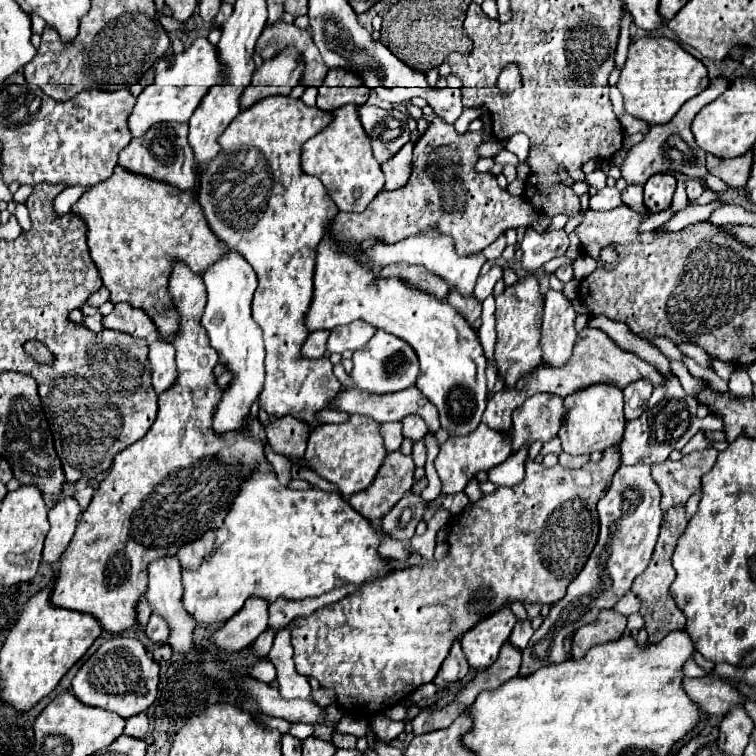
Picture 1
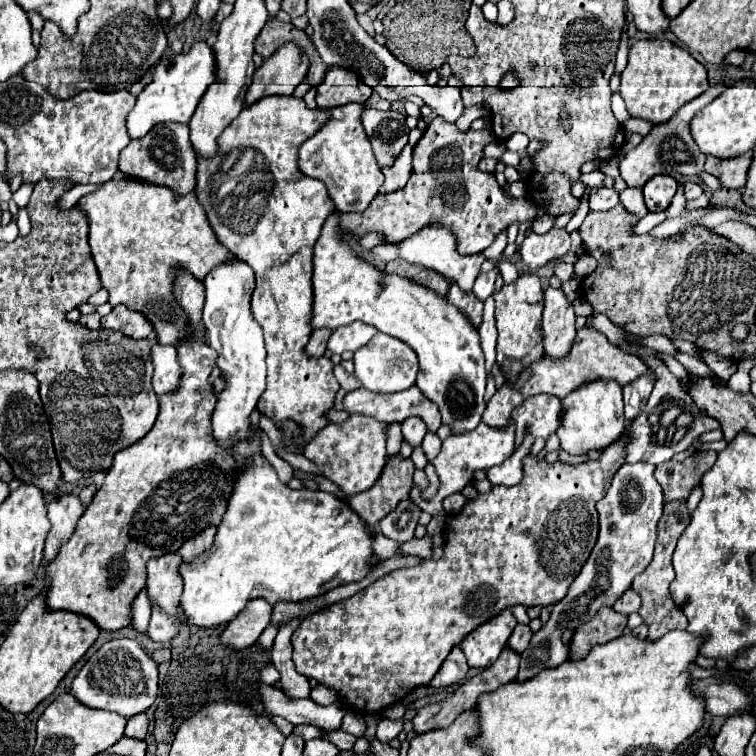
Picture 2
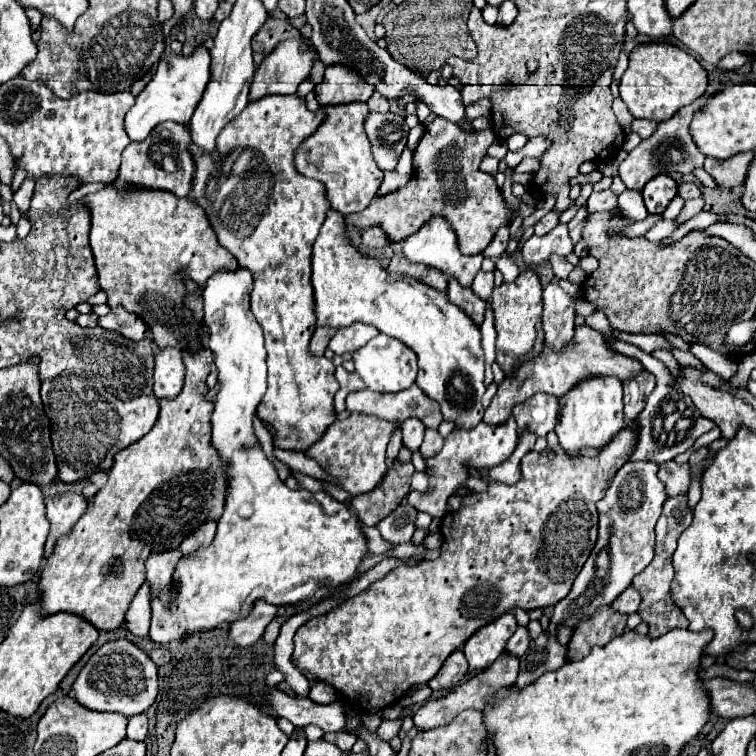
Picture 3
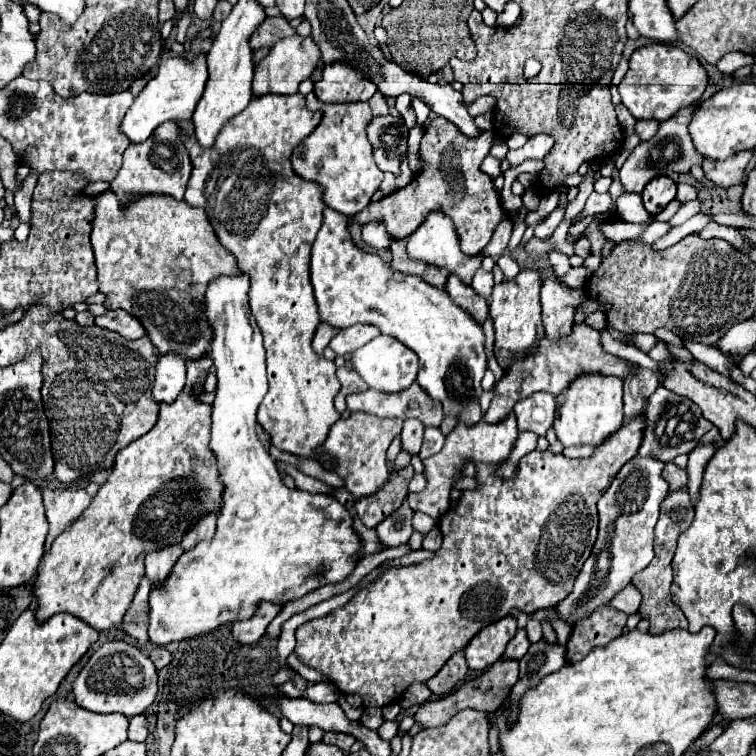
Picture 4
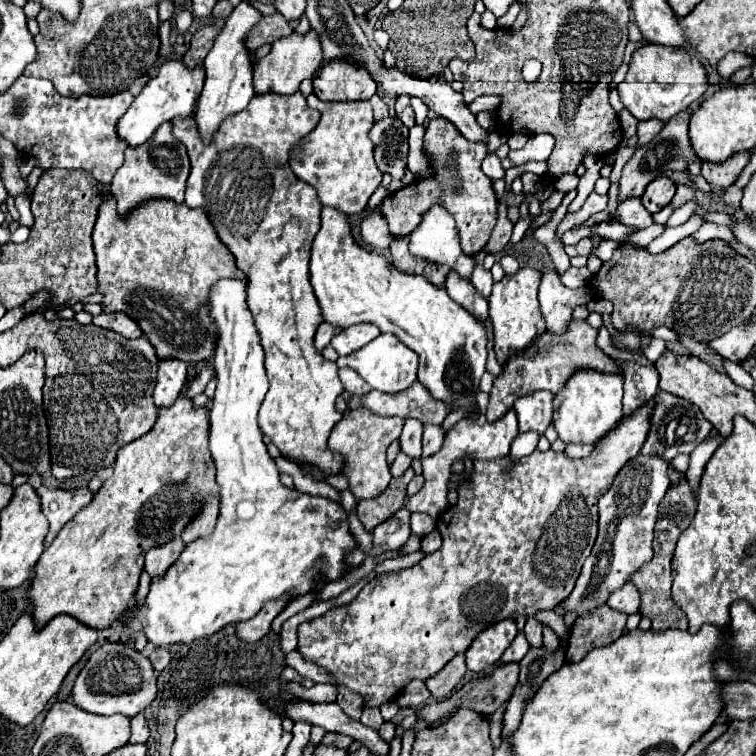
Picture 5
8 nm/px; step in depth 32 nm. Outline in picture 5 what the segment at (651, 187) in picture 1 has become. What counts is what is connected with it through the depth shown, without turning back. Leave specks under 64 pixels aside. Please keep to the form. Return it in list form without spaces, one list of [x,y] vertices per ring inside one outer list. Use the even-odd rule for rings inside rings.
[[[660,176],[648,184],[648,188],[642,196],[642,204],[650,214],[656,214],[658,210],[662,210],[664,206],[670,204],[674,192],[676,192],[676,184],[670,178]]]

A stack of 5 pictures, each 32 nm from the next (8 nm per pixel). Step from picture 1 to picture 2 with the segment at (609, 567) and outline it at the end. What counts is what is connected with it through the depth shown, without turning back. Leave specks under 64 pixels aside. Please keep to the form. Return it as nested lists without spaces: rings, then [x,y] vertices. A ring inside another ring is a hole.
[[[636,462],[624,464],[616,474],[606,492],[606,496],[596,504],[600,514],[600,536],[598,542],[586,560],[584,568],[572,582],[568,596],[552,606],[550,620],[536,632],[530,640],[528,652],[520,658],[518,682],[532,680],[544,668],[558,668],[568,660],[568,648],[562,644],[560,636],[564,630],[576,630],[580,624],[588,622],[598,608],[612,606],[632,584],[634,576],[644,572],[654,554],[656,542],[656,524],[662,516],[664,492],[658,480],[654,478],[654,464]]]

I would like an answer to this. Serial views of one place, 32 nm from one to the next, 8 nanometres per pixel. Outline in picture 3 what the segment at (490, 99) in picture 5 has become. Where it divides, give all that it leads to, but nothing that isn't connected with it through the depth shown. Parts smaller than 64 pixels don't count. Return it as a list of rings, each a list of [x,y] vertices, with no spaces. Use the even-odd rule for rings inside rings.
[[[483,98],[476,103],[467,106],[466,118],[468,122],[472,122],[474,119],[481,116],[489,116],[491,114],[492,104],[488,98]]]

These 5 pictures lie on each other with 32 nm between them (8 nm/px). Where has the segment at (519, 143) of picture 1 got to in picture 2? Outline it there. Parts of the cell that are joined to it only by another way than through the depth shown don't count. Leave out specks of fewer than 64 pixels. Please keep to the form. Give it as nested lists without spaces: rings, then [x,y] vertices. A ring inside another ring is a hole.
[[[516,133],[507,139],[505,144],[506,144],[507,150],[516,152],[516,153],[520,154],[520,156],[522,156],[522,158],[524,158],[525,149],[526,149],[526,146],[528,146],[529,142],[530,142],[530,140],[525,134]]]

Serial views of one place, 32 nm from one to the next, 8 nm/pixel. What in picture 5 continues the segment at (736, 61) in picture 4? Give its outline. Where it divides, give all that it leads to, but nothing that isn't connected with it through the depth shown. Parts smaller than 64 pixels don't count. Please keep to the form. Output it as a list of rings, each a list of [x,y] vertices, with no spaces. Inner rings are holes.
[[[730,52],[728,56],[724,56],[718,64],[716,64],[716,70],[722,78],[730,78],[736,70],[744,68],[744,66],[752,66],[754,60],[750,56],[744,56],[740,52]]]

